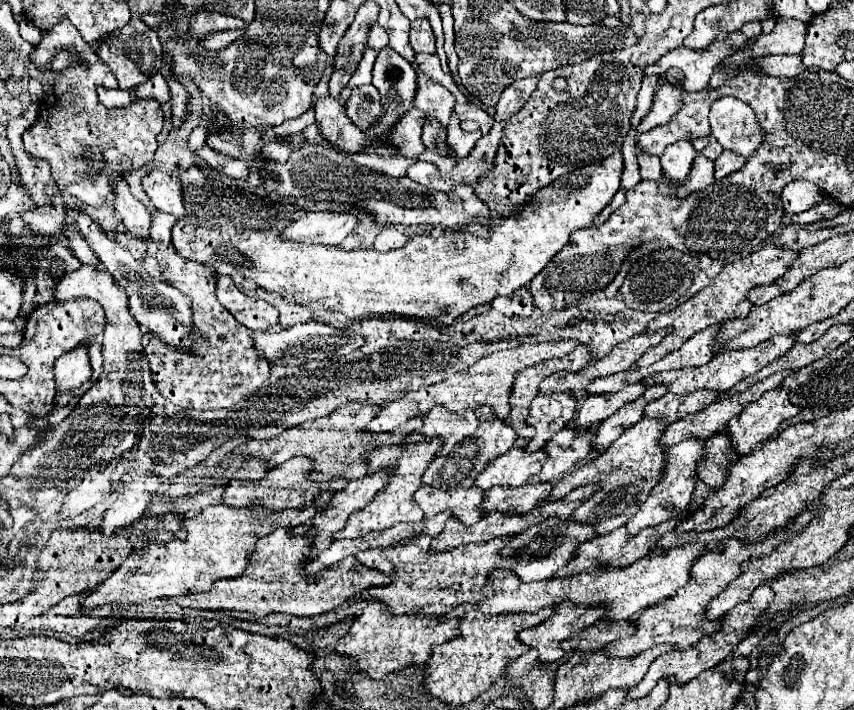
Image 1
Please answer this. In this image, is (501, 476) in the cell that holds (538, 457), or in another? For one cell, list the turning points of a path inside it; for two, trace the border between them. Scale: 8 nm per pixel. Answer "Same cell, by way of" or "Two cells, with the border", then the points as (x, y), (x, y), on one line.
Same cell, by way of (499, 474)

